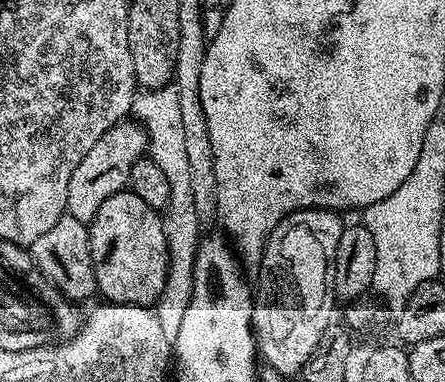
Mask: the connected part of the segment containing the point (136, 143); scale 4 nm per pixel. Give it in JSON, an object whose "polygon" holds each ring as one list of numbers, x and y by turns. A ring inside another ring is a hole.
{"polygon":[[121,122,106,130,98,142,78,162,78,170,70,174,70,186,66,190,66,212,67,215,78,218,86,225,92,223,94,214,98,214,98,206,106,202,114,194,125,191,129,187,132,171,138,161,145,159,148,150,148,133,144,131,139,123]]}

